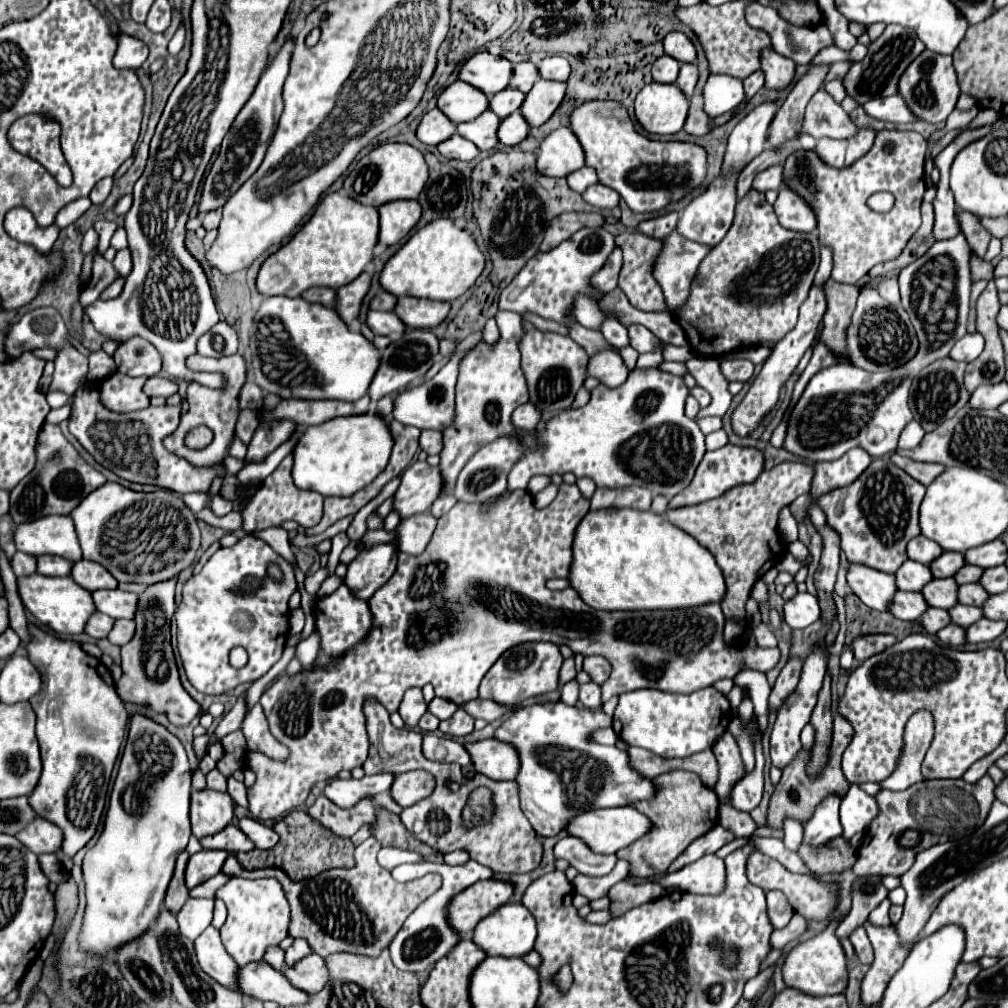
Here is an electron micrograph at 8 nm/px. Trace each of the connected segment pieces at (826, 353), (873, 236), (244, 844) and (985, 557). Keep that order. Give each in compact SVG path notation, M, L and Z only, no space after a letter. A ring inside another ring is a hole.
M817 342L817 344L815 344L815 350L813 350L813 356L811 356L811 362L807 364L807 368L805 368L805 370L803 370L803 374L801 374L801 378L799 378L799 380L797 380L797 384L795 384L793 398L799 398L799 396L803 394L805 386L807 386L807 382L811 380L811 376L813 376L813 374L817 374L821 368L833 366L833 364L837 364L837 362L839 362L837 354L833 354L833 352L829 350L829 346L827 346L827 344Z
M879 130L873 148L845 168L833 168L823 162L815 150L803 148L797 148L785 158L783 184L813 208L819 244L833 250L833 280L855 284L875 264L899 256L911 234L919 228L919 206L925 192L925 146L927 142L919 132ZM887 142L895 144L893 152L885 150ZM879 190L887 190L895 196L895 206L885 214L871 212L865 204L867 198Z
M229 824L225 830L213 834L213 836L207 836L207 838L201 838L201 846L203 848L217 848L217 850L227 850L227 852L247 852L247 850L253 850L255 844L243 834L243 830L235 824Z
M993 540L979 548L971 548L965 552L965 562L975 564L981 568L993 568L1005 564L1007 560L1007 546L1001 540Z

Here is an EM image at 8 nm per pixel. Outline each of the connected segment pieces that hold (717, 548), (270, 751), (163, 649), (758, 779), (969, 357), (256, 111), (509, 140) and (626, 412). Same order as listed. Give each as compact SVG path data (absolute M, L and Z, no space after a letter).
M781 462L763 472L751 484L739 484L727 490L723 496L705 500L697 506L669 508L667 518L677 528L691 534L703 544L717 560L727 582L727 594L721 602L727 620L745 620L745 602L749 600L753 584L785 554L785 548L777 536L777 514L783 506L789 506L797 496L807 494L811 486L811 464Z
M255 704L247 712L241 730L247 738L247 748L249 750L259 750L259 752L263 752L263 754L267 754L269 758L275 758L275 760L287 758L287 748L271 736L267 718L265 718L263 708L259 704Z
M175 580L149 586L139 596L139 612L135 614L135 622L137 622L135 638L127 646L121 646L123 676L117 682L117 694L123 702L131 702L137 706L151 708L159 714L165 714L173 726L187 726L195 716L203 714L203 708L189 696L189 692L183 688L183 684L179 680L179 670L175 664L175 656L173 656L173 648L171 648L171 634L169 634L169 622L173 618L173 612L175 612Z
M761 736L755 738L755 768L747 776L743 776L731 790L731 806L741 812L751 812L763 794L763 752L761 752Z
M981 332L965 334L963 338L957 340L949 356L957 362L973 362L983 352L983 346L985 346L985 338Z
M289 34L285 44L279 48L279 52L271 58L269 66L265 68L265 72L261 74L261 80L253 92L253 96L249 98L249 102L243 106L241 114L235 118L231 130L227 132L227 136L223 138L221 150L217 154L217 160L213 162L209 176L203 184L203 196L199 202L199 214L205 214L209 210L215 210L219 206L223 206L229 196L233 196L241 184L259 168L259 164L263 162L265 150L275 134L277 128L277 114L283 112L283 98L281 98L281 90L283 90L283 82L289 74L289 62L291 62L291 54L295 48L295 36Z
M515 112L507 118L501 120L501 126L499 126L499 142L505 144L505 146L517 146L521 144L527 136L529 136L529 124L527 120L523 118L521 112Z
M635 368L629 372L629 378L617 386L607 388L599 384L591 390L591 398L581 408L569 408L559 412L557 416L549 418L545 430L535 430L535 438L539 448L533 450L523 436L513 436L511 440L523 446L523 456L513 464L509 472L509 490L527 488L527 482L535 474L567 474L573 472L577 478L591 478L597 488L627 488L627 486L641 486L651 490L653 494L661 494L669 498L669 492L681 492L695 474L699 458L705 454L705 436L701 434L695 420L685 416L685 398L689 388L685 386L683 378L673 376L669 372L661 372L657 368Z

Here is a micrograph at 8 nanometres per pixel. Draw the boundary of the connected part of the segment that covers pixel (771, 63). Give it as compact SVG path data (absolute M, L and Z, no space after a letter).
M767 50L767 54L763 54L761 70L765 72L765 88L769 90L783 90L795 78L795 62L779 56L775 50Z

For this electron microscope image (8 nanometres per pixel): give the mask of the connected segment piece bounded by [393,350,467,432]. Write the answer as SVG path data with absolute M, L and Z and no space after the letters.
M464 351L455 353L451 360L441 368L441 370L425 384L421 386L409 386L403 394L397 396L395 400L395 410L393 416L397 422L407 424L407 426L415 426L419 430L439 430L443 432L445 428L449 428L455 420L455 380L457 380L457 366L463 356Z

